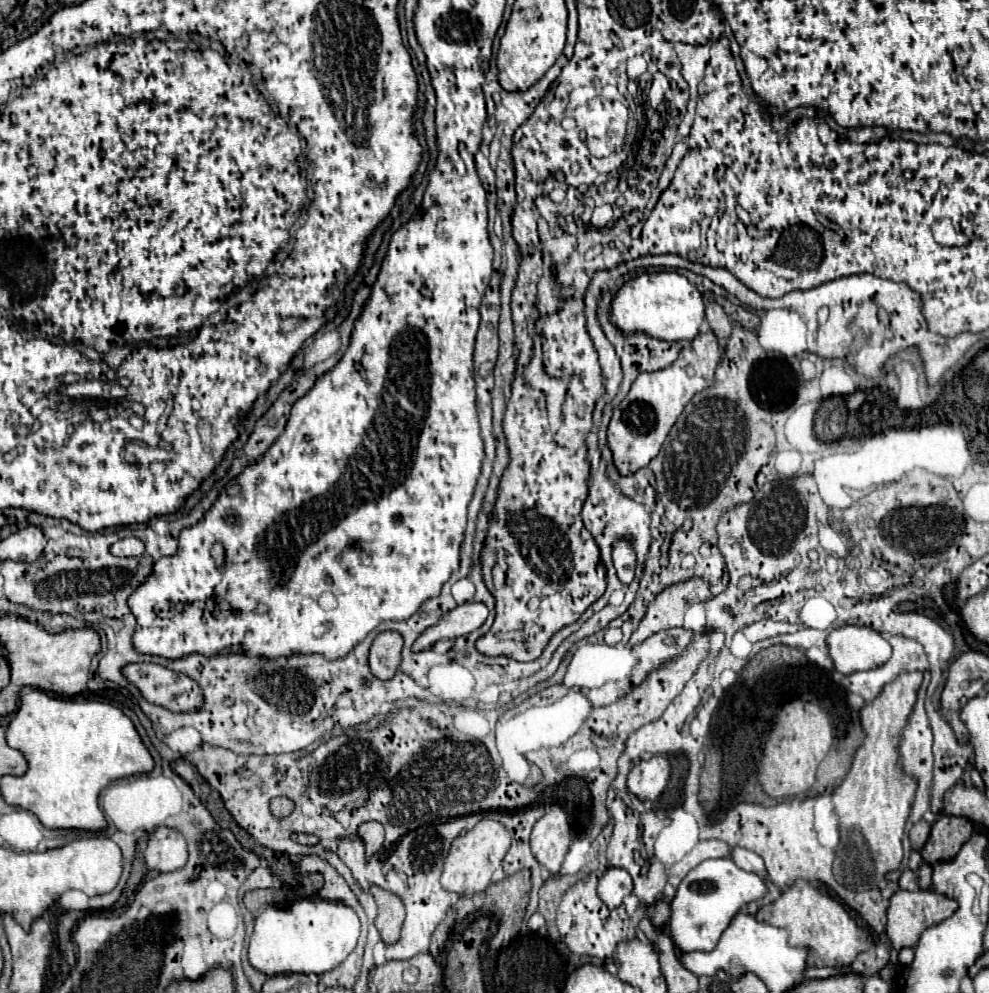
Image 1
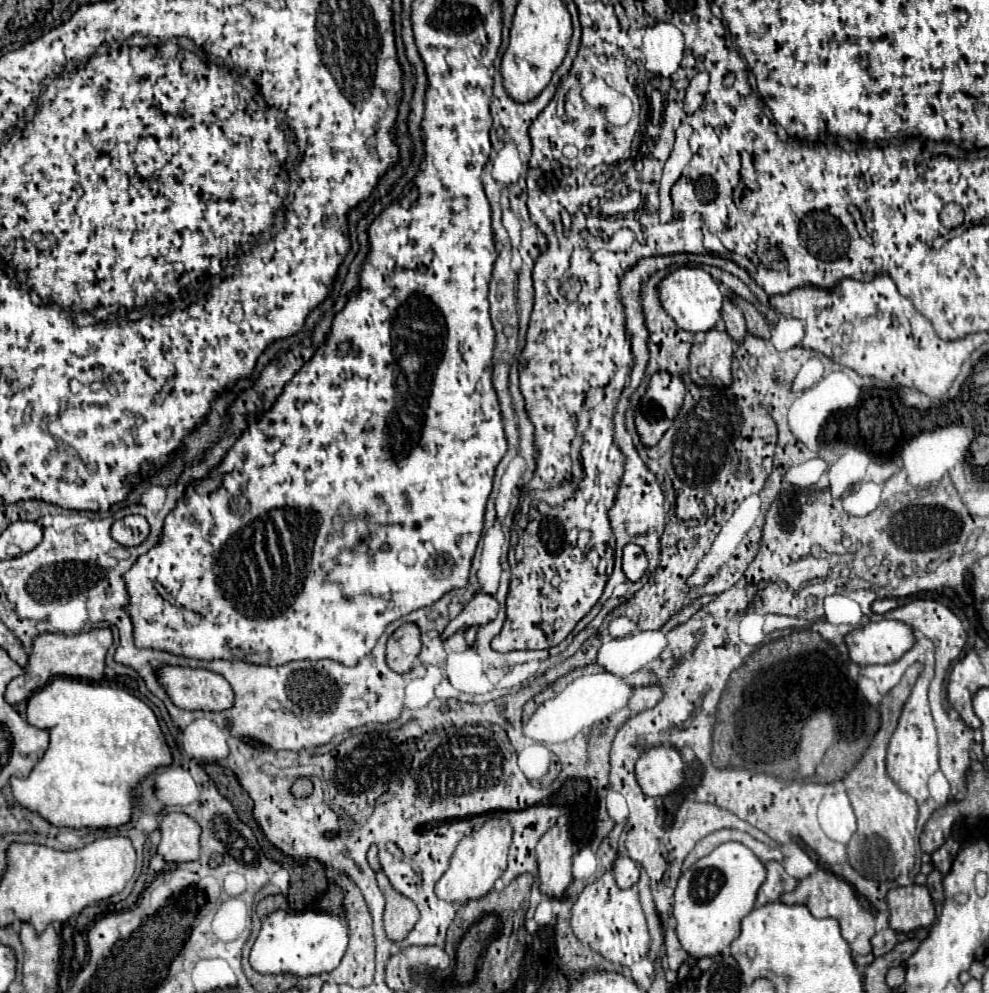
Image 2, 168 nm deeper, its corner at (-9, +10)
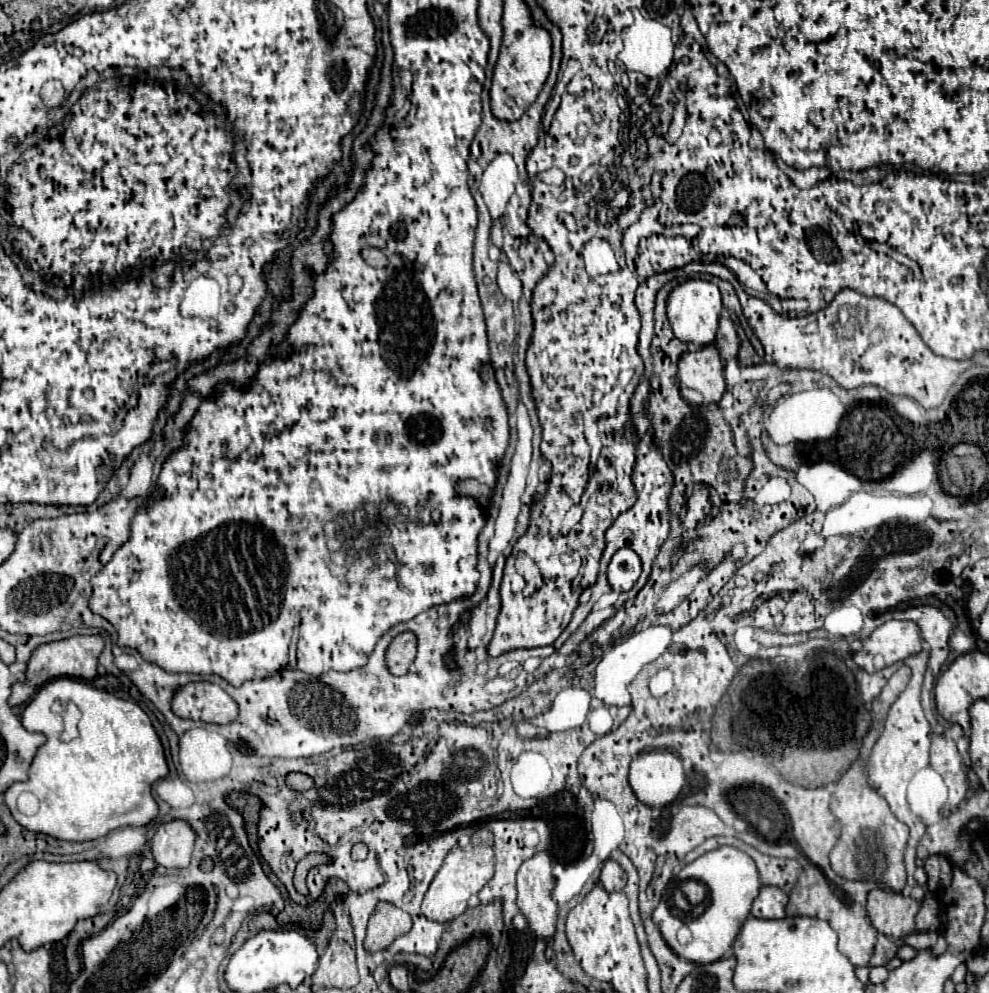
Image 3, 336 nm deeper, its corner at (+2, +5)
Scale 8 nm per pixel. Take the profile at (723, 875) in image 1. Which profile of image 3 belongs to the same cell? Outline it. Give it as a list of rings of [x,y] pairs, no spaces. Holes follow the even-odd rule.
[[[720,846],[712,852],[702,854],[694,862],[686,864],[680,874],[678,882],[694,880],[698,884],[704,884],[704,896],[698,904],[690,904],[692,908],[678,908],[676,900],[672,898],[672,890],[662,896],[660,904],[656,906],[652,920],[662,932],[666,944],[682,958],[696,962],[696,964],[710,964],[724,956],[724,952],[732,946],[734,938],[738,936],[738,930],[746,916],[750,914],[750,902],[754,900],[754,894],[760,890],[760,878],[758,870],[754,866],[754,860],[732,846]],[[688,928],[692,934],[692,940],[682,944],[678,942],[678,930]]]

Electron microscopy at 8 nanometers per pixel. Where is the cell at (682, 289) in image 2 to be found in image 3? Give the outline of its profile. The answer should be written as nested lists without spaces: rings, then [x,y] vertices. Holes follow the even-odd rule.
[[[688,280],[680,286],[676,286],[666,304],[668,320],[674,330],[674,336],[680,338],[682,342],[690,342],[694,346],[706,346],[714,340],[716,330],[718,330],[718,316],[722,310],[722,298],[720,290],[716,284],[706,282],[706,280]]]

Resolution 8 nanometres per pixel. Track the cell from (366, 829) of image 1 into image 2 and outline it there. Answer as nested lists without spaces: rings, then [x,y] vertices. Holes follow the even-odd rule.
[[[372,845],[367,853],[367,860],[376,872],[379,887],[383,891],[385,897],[385,913],[383,913],[383,921],[385,921],[385,933],[391,941],[403,941],[407,937],[407,933],[413,929],[413,925],[419,921],[419,913],[417,907],[411,899],[407,899],[405,895],[397,893],[389,879],[383,875],[381,865],[378,859],[378,848]]]

